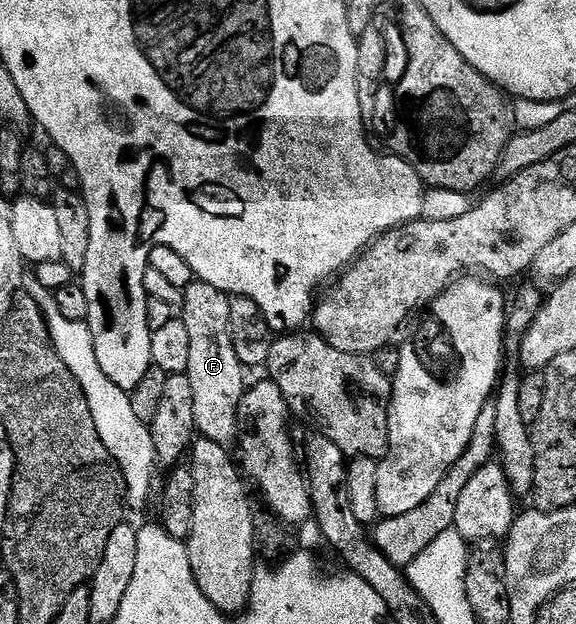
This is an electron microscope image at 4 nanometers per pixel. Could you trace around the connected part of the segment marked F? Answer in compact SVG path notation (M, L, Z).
M198 281L183 291L181 318L189 329L189 365L186 375L193 384L193 413L198 434L224 445L238 440L241 435L241 408L245 382L243 362L233 349L229 305L231 299L221 289Z

